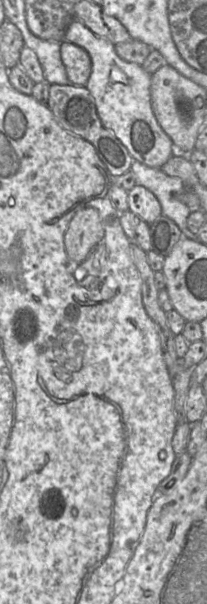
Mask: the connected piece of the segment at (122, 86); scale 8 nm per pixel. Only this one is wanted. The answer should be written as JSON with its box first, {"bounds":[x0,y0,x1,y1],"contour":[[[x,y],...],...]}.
{"bounds":[64,18,176,168],"contour":[[[76,18],[68,26],[64,40],[82,47],[90,55],[92,71],[85,86],[95,101],[97,113],[103,126],[115,134],[134,160],[148,167],[161,168],[175,154],[176,146],[161,128],[154,115],[150,91],[152,74],[147,73],[142,65],[121,59],[116,53],[114,44],[95,35]]]}

